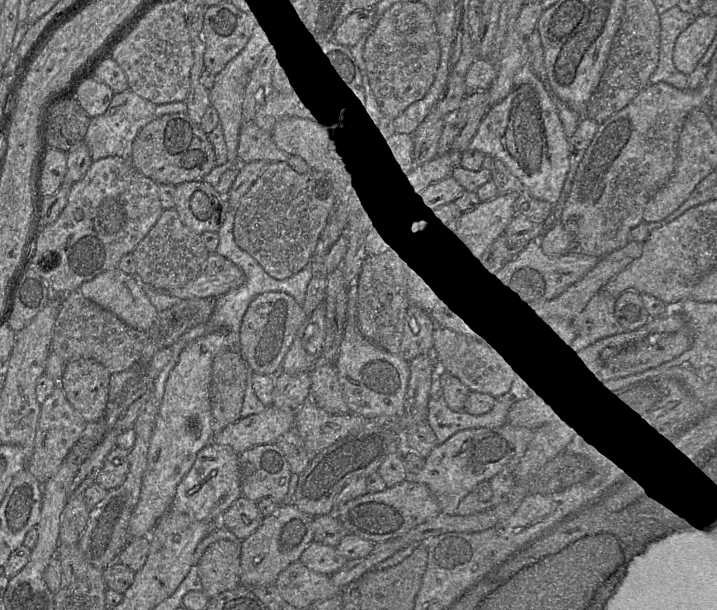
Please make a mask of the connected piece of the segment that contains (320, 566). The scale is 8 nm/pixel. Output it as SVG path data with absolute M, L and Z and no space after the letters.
M312 541L301 554L299 561L312 571L331 575L348 559L339 554L335 546Z

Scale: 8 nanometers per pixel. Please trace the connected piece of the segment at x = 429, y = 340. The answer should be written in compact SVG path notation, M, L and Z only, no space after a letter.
M417 305L410 306L398 354L400 357L411 361L419 355L427 354L434 347L433 333L439 324L433 314L435 314L433 310Z

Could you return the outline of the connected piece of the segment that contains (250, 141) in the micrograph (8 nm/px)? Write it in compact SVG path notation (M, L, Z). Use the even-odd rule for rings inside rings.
M254 120L243 122L240 127L237 158L244 163L257 160L282 161L300 173L314 171L300 156L279 149L272 133L257 126Z

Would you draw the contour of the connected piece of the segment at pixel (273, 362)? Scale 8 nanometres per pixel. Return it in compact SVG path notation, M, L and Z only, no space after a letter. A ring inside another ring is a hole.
M268 291L256 296L242 319L240 349L246 368L254 373L275 376L288 352L295 334L308 314L290 294L283 291Z

